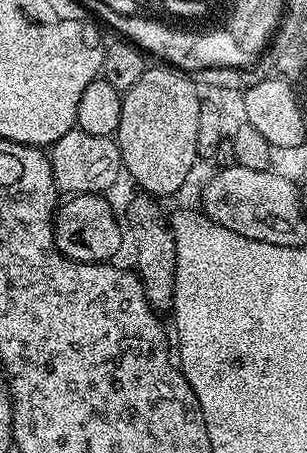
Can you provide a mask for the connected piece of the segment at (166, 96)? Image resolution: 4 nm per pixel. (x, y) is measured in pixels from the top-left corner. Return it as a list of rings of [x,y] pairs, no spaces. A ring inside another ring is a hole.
[[[150,67],[123,94],[122,119],[118,123],[118,131],[114,135],[116,146],[120,149],[120,164],[123,172],[128,173],[136,180],[136,185],[153,199],[163,199],[162,197],[172,197],[184,185],[184,180],[188,177],[188,172],[198,165],[198,115],[202,98],[196,90],[193,79],[187,72],[183,72],[173,67]]]

